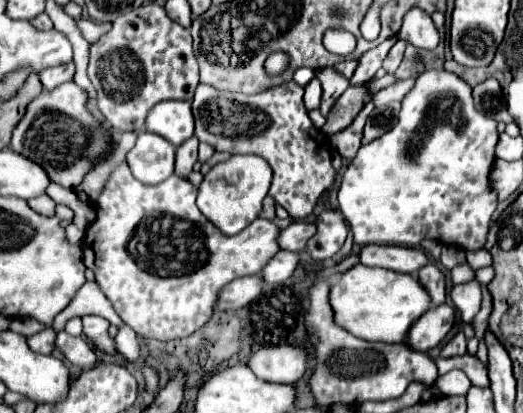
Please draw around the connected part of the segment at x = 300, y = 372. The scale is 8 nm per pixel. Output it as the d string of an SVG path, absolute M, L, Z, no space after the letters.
M265 346L249 358L249 368L267 382L295 384L307 372L309 354L305 346Z

